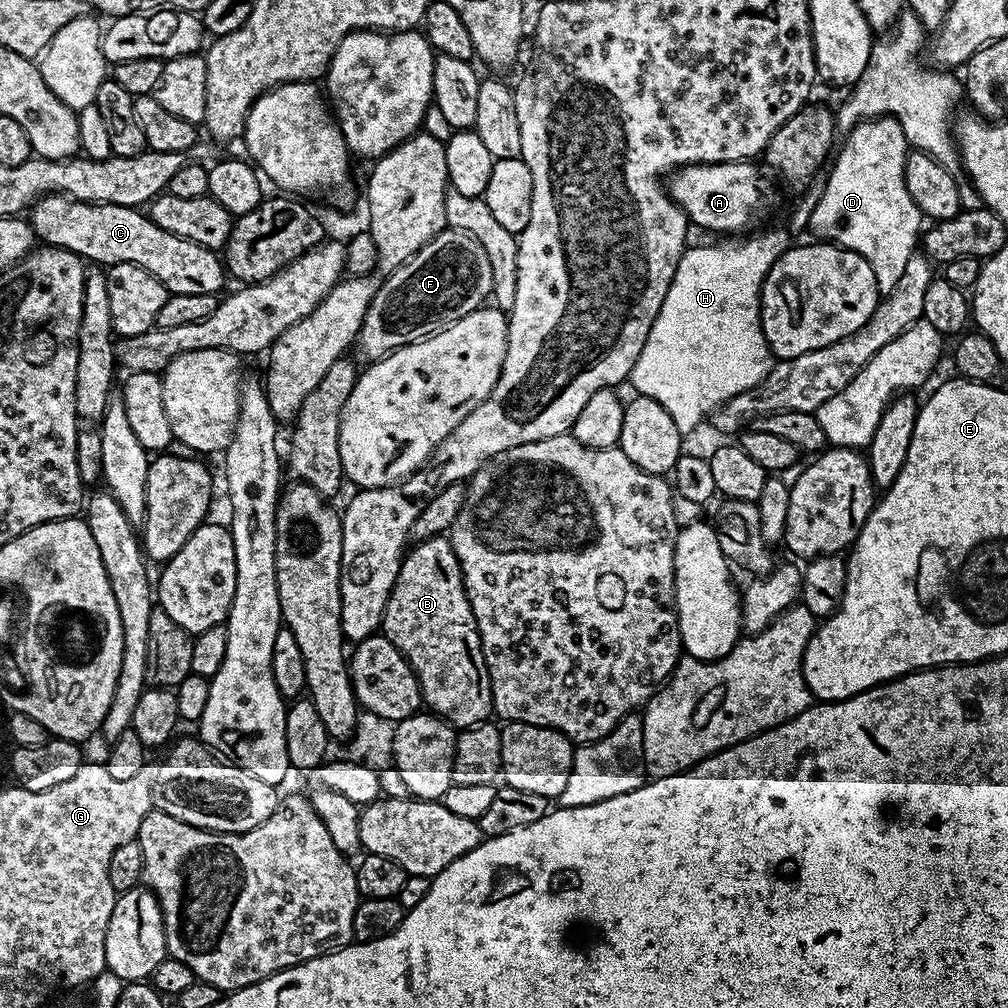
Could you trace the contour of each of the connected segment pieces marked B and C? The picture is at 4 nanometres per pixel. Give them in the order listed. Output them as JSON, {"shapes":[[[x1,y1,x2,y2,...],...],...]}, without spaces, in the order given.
{"shapes":[[[447,535,431,536,428,540,422,540,413,543,407,549,406,555,400,561,400,569,398,570,398,578,392,587,390,598,384,607,384,618,382,621,382,635,390,642,394,642,394,646,405,656,408,664,414,670,414,674,420,683,420,694,423,703,426,705,429,713,435,714,444,720,446,723,452,725,457,730,465,728,473,728,475,724,483,724,493,715,494,709,492,706,492,683,488,677,488,667,486,666,486,658,482,654,482,642,480,635,476,629,476,619,472,613,472,607,468,601,468,595,464,589,464,579,462,578,462,570,458,558,452,549,452,541]],[[49,194,41,196,35,204,31,205,31,212,30,223,33,232,36,233,37,241,53,248,70,250,75,256,96,266,111,266,122,262,142,266,142,270,154,274,154,278,158,278,158,282,162,282,162,286,166,286,173,296,178,294,216,296,224,280,226,281,226,269,221,257,213,249,190,242,186,238,178,238,162,230,140,208,127,208,117,204,91,204,85,200,73,200,71,196,63,194]]]}

